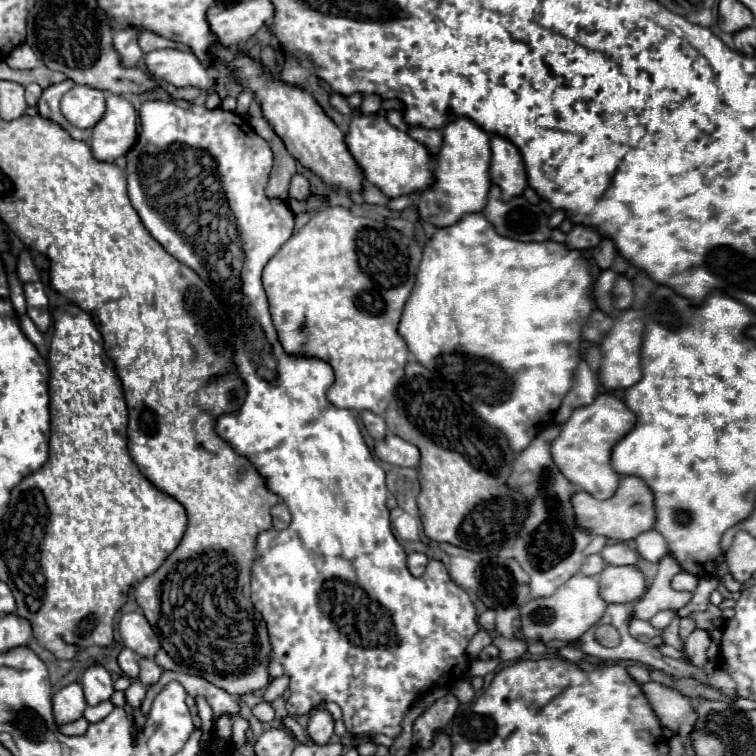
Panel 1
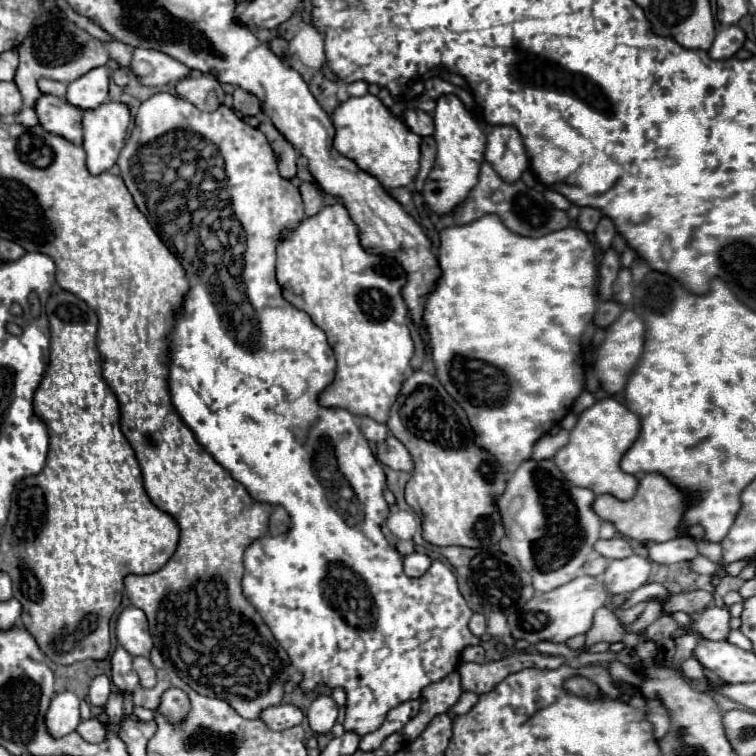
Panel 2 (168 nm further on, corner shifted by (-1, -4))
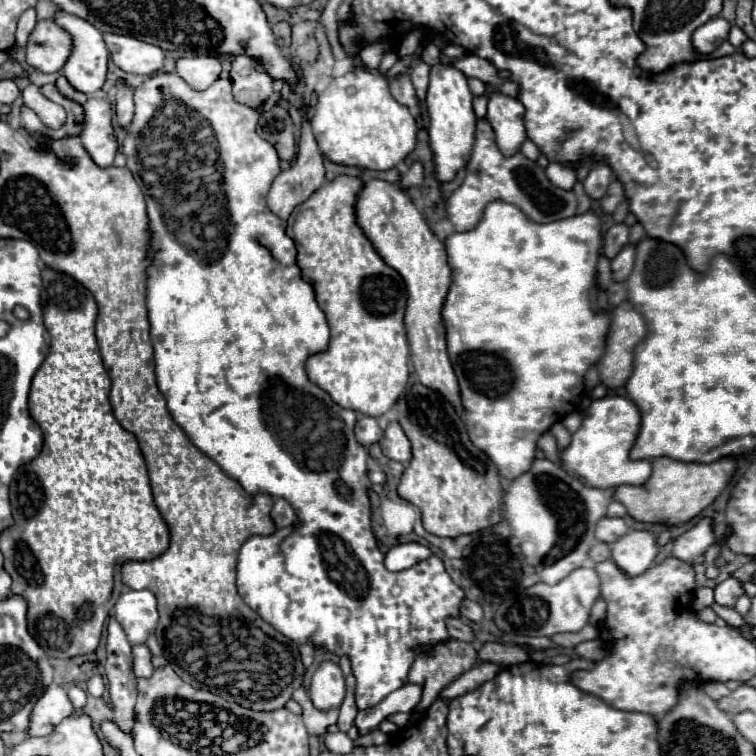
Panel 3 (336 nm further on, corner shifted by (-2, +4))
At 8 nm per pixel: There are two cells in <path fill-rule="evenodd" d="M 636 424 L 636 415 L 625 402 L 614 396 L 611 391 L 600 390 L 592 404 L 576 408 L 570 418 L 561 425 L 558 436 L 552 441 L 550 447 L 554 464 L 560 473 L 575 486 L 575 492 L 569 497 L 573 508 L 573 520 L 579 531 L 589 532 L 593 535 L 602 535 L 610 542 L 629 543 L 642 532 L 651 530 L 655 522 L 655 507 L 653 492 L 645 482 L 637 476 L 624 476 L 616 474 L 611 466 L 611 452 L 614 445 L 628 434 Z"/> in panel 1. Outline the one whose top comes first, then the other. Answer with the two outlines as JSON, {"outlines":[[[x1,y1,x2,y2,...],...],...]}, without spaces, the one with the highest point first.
{"outlines":[[[602,389,592,404,576,408,561,425,560,432,550,447,553,462,576,490,588,492,597,500,607,500,616,493,621,480,621,475,616,474,611,466,612,449,635,424,636,415,625,402,611,391]],[[637,476,621,477,616,493,607,500,597,500,595,496,575,490,569,503,573,508,573,520,579,531,602,535,610,542,629,543,642,532,651,530,655,522,653,492]]]}

